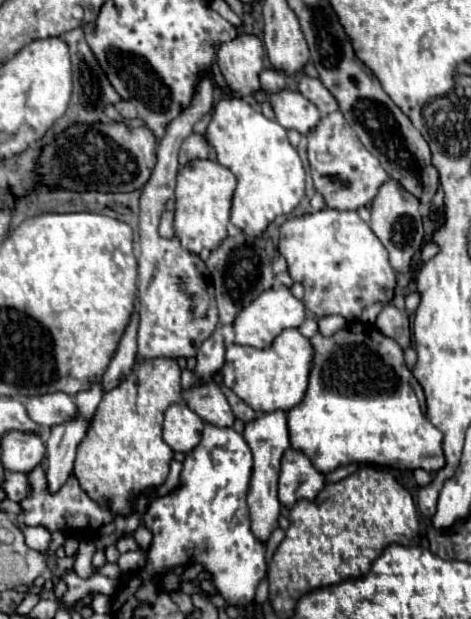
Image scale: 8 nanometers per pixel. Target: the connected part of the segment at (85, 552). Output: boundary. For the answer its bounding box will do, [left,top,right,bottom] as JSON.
[74,543,98,579]

